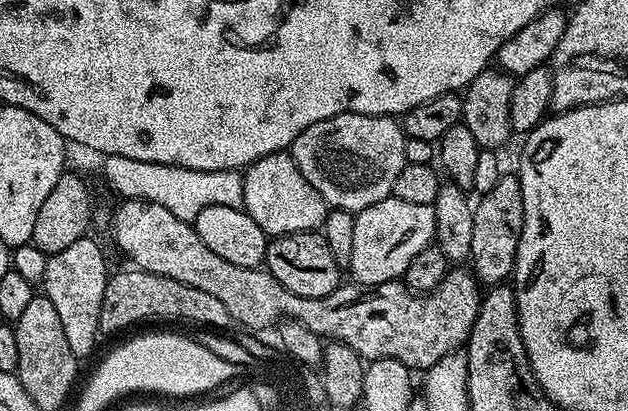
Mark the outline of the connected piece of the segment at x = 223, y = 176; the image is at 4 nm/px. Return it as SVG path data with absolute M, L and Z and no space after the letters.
M108 154L105 161L105 181L127 201L159 203L171 211L175 219L193 222L203 207L243 206L243 176L236 169L227 171L195 171L167 163L143 163L143 159L127 159L123 155Z

